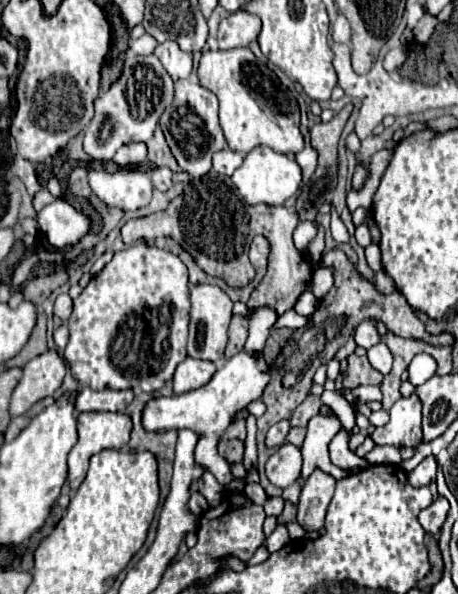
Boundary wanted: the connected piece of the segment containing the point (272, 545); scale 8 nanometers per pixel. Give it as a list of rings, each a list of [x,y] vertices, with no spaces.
[[[277,526],[275,532],[267,538],[267,550],[269,550],[269,552],[277,552],[277,550],[281,550],[287,542],[289,542],[289,532],[287,532],[287,528]]]

